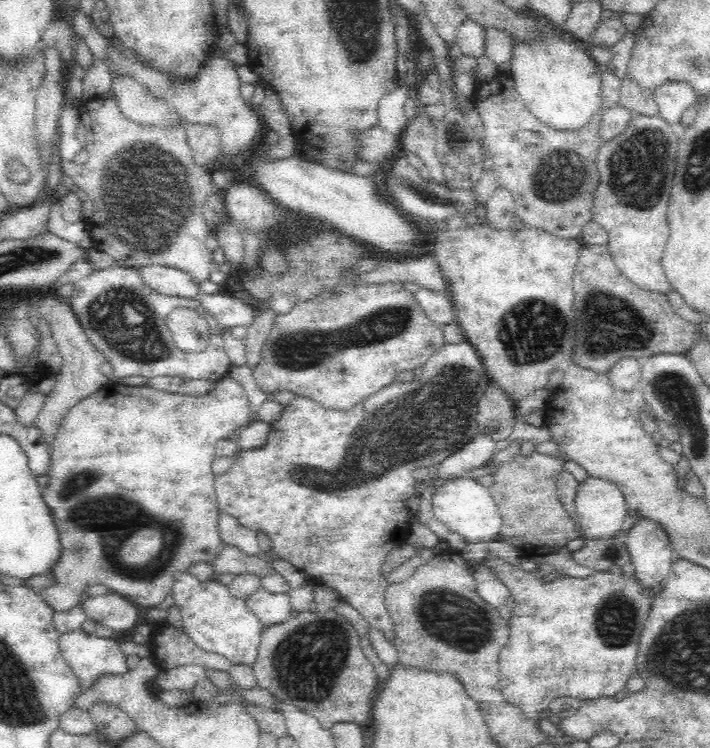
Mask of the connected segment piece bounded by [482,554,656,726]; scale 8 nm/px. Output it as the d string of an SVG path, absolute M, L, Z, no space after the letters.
M494 554L482 564L490 568L498 580L504 582L504 586L510 588L516 602L516 608L508 618L508 644L502 646L500 652L500 680L506 704L518 706L530 724L540 726L554 698L572 696L580 700L596 700L614 696L624 690L624 682L630 680L634 672L636 646L656 600L656 586L640 584L634 570L624 570L624 574L594 572L588 578L556 576L552 582L544 584L530 572L522 570L520 566L506 564Z

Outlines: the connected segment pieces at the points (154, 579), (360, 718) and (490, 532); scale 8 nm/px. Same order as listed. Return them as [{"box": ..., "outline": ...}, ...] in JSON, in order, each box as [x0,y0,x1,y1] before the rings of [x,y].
[{"box":[40,376,254,614],"outline":[[[230,376],[216,382],[216,390],[212,392],[212,396],[170,394],[170,392],[162,392],[158,388],[150,388],[150,386],[148,388],[134,388],[134,386],[128,388],[124,384],[106,384],[106,386],[98,388],[90,398],[80,402],[76,408],[72,408],[72,412],[68,412],[66,420],[62,422],[62,426],[52,442],[52,462],[50,462],[50,472],[48,472],[50,486],[42,488],[44,502],[54,516],[54,524],[58,526],[62,546],[64,546],[60,564],[56,566],[56,572],[54,572],[54,578],[58,580],[58,584],[40,592],[42,602],[56,614],[70,612],[72,608],[76,608],[80,604],[80,594],[84,592],[86,586],[102,584],[102,586],[108,586],[114,594],[124,596],[126,600],[130,600],[136,606],[140,604],[140,606],[152,608],[152,606],[162,604],[164,598],[168,596],[168,592],[172,590],[172,576],[176,572],[184,572],[184,568],[188,568],[192,562],[200,562],[200,560],[208,562],[208,558],[222,544],[222,540],[216,534],[216,516],[220,514],[220,508],[218,508],[216,488],[214,488],[216,478],[212,476],[212,464],[216,460],[216,442],[230,438],[230,434],[234,434],[234,432],[240,432],[252,420],[254,420],[254,412],[246,398],[244,386]]]},{"box":[254,610,384,732],"outline":[[[334,610],[296,612],[288,622],[264,628],[260,660],[254,668],[258,684],[278,702],[294,704],[314,716],[324,730],[336,728],[336,724],[356,724],[360,730],[372,732],[372,710],[384,684],[360,648],[360,636]]]},{"box":[432,478,500,542],"outline":[[[456,478],[438,486],[432,494],[432,510],[436,518],[450,530],[466,538],[466,542],[492,542],[500,528],[500,514],[486,486],[476,484],[472,478]]]}]

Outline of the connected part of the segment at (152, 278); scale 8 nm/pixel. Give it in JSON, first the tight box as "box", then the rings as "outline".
{"box":[136,264,200,298],"outline":[[[152,264],[152,266],[138,266],[136,270],[142,284],[162,296],[194,298],[196,294],[200,294],[200,288],[184,272],[172,270],[170,266]]]}

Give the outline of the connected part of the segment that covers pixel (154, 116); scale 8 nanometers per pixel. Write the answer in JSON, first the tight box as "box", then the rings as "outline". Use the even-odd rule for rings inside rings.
{"box":[110,80,178,124],"outline":[[[116,80],[110,96],[118,100],[120,108],[130,120],[136,120],[142,124],[162,122],[164,116],[168,116],[168,120],[178,120],[178,116],[170,112],[158,98],[148,96],[146,92],[148,92],[146,88],[140,88],[132,80]]]}

